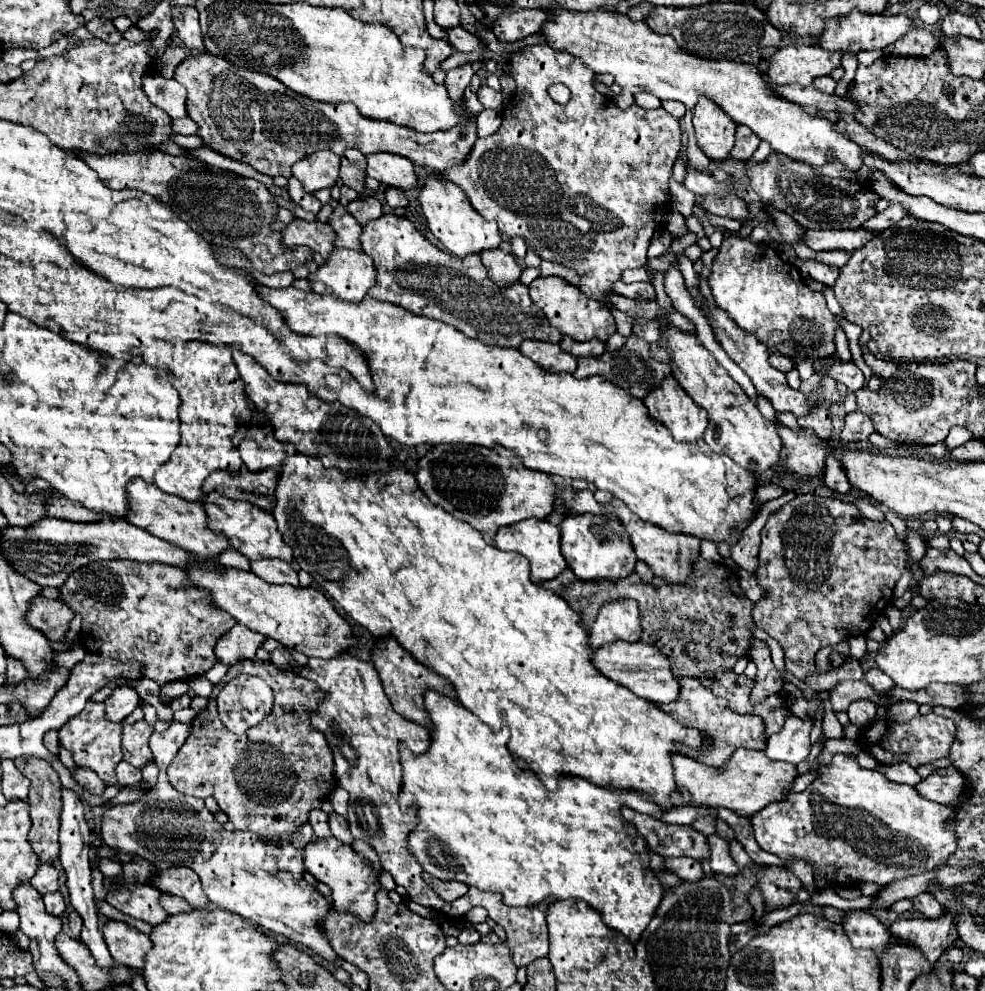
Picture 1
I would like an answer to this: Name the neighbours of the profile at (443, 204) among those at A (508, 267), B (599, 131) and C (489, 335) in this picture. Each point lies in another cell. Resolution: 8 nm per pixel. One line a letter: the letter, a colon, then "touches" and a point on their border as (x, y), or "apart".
A: touches (488, 248)
B: touches (472, 204)
C: touches (460, 256)

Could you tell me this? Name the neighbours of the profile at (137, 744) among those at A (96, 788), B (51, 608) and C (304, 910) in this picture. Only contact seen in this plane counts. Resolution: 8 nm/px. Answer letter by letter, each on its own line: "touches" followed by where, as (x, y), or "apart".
A: apart
B: apart
C: touches (150, 747)

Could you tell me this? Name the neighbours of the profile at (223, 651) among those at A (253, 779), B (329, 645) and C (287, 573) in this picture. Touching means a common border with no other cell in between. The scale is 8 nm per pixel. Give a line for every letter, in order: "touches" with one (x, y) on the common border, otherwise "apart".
A: touches (243, 659)
B: touches (252, 630)
C: apart

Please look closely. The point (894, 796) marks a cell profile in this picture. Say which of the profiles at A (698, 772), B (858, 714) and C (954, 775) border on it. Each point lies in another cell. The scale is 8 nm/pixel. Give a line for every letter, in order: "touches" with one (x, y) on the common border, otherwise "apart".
A: touches (770, 803)
B: apart
C: touches (932, 800)

